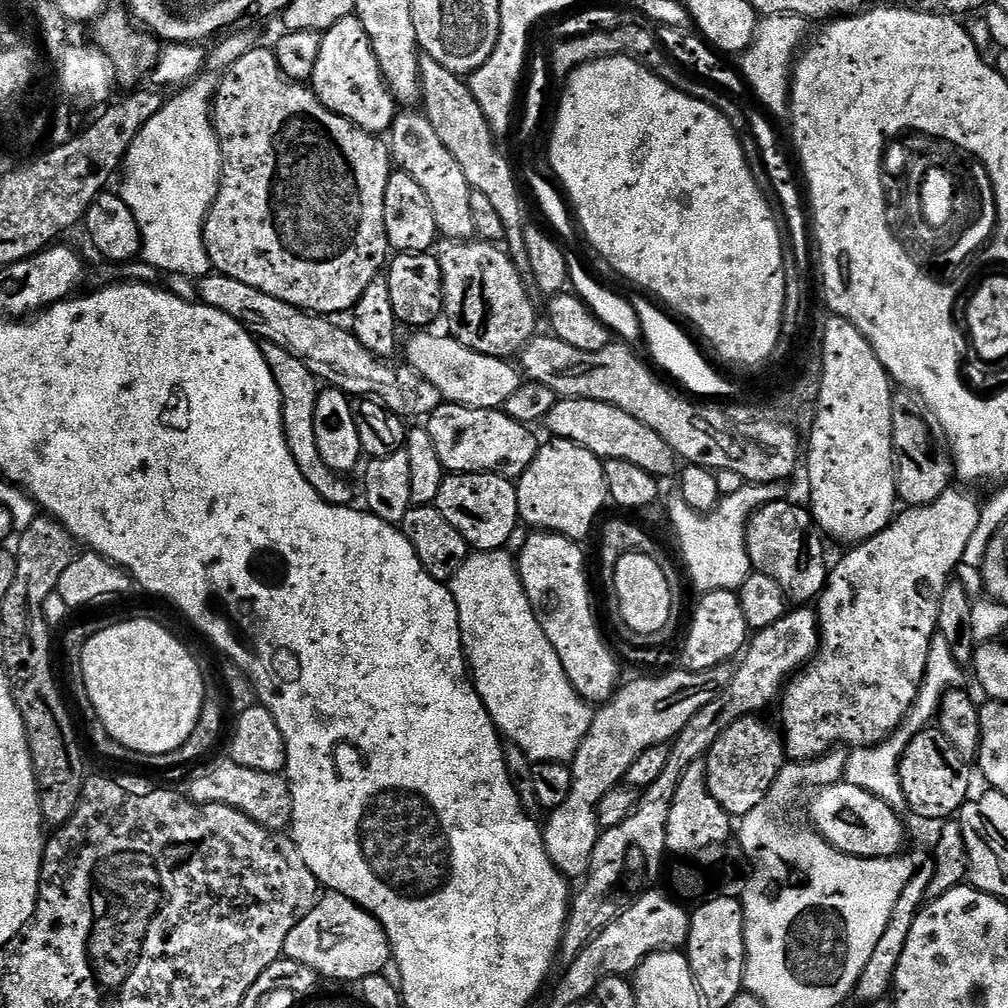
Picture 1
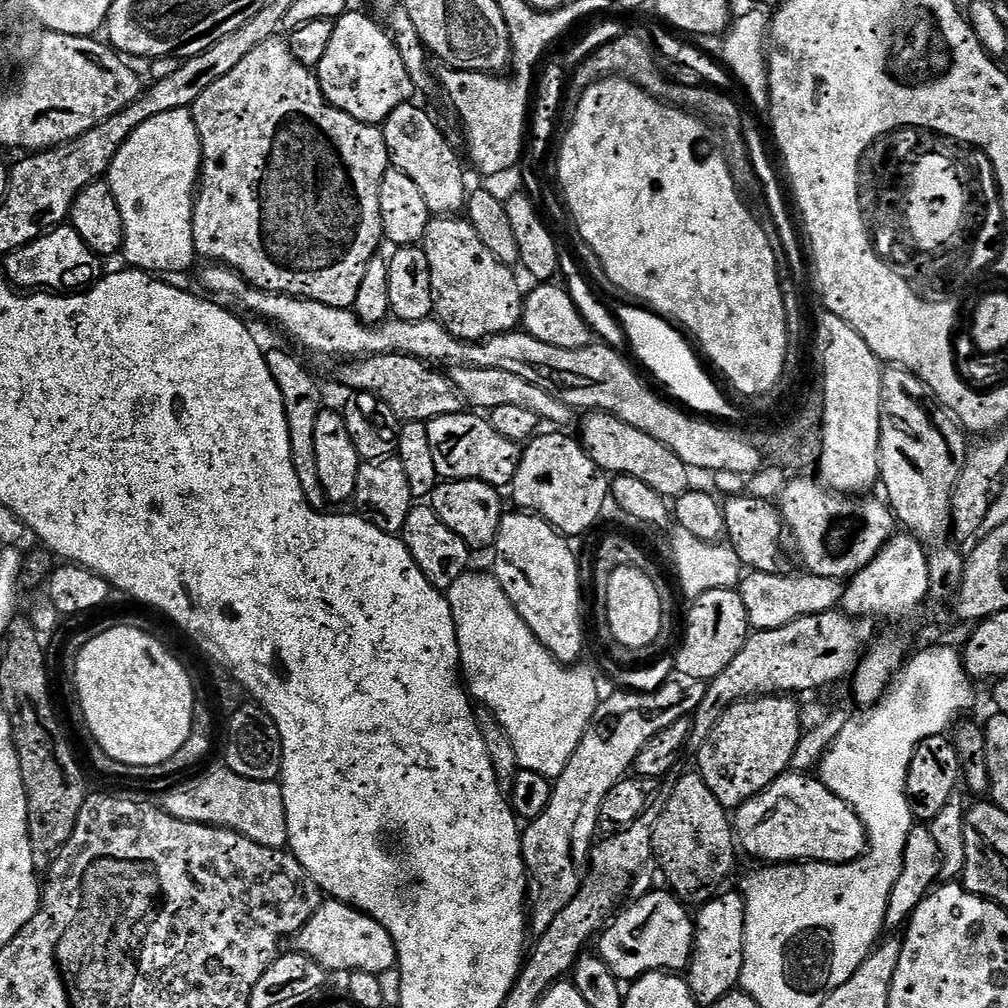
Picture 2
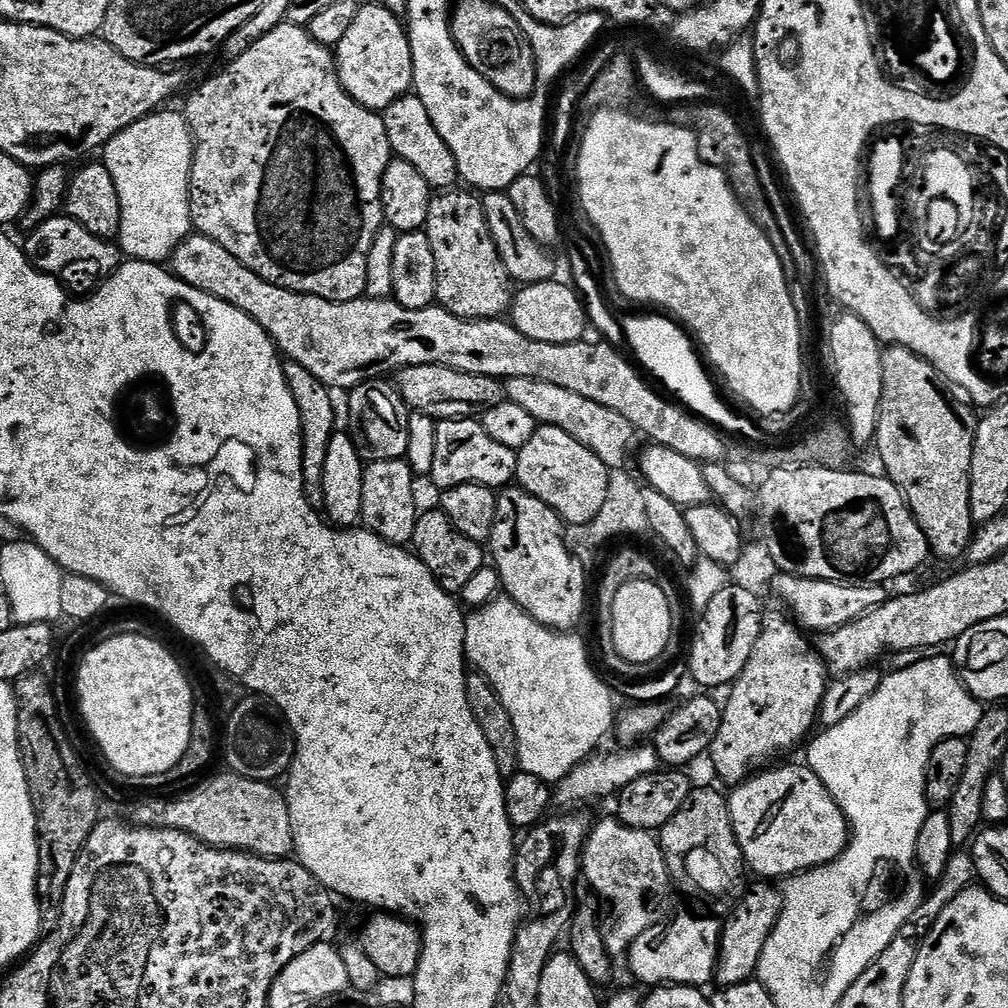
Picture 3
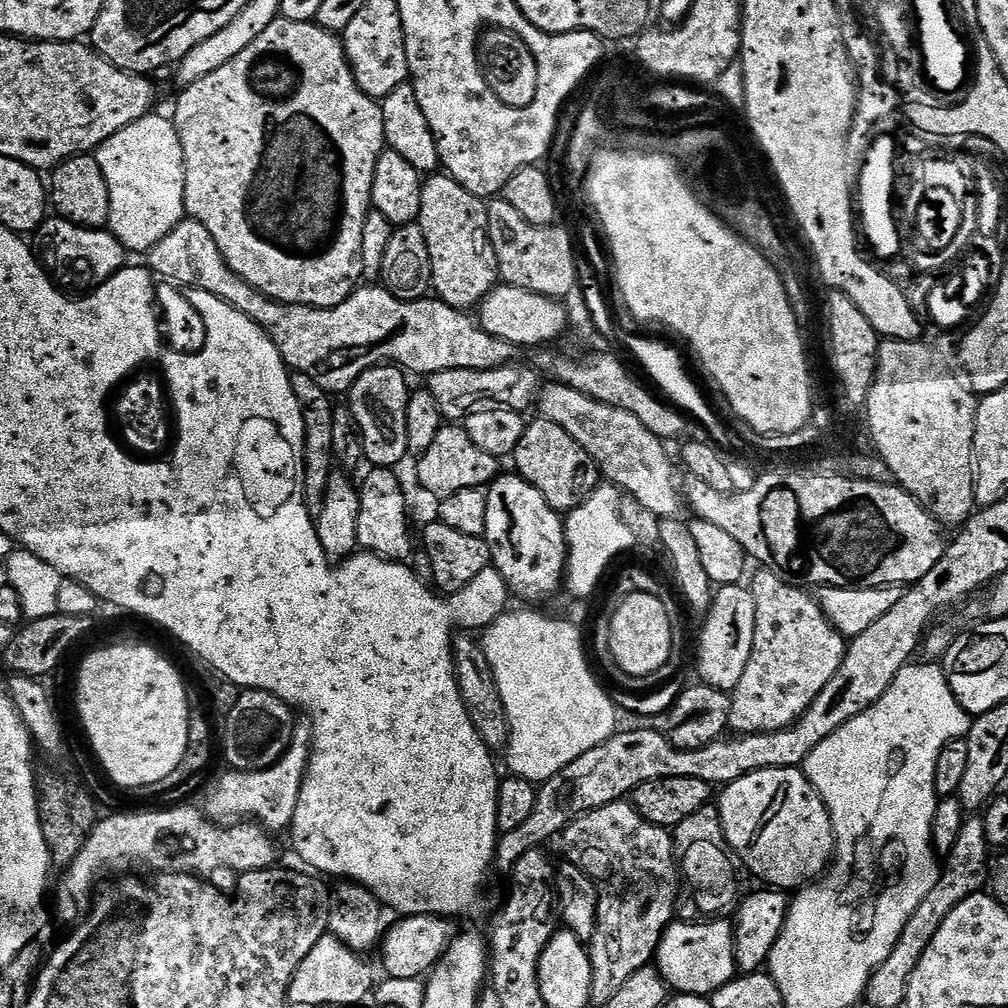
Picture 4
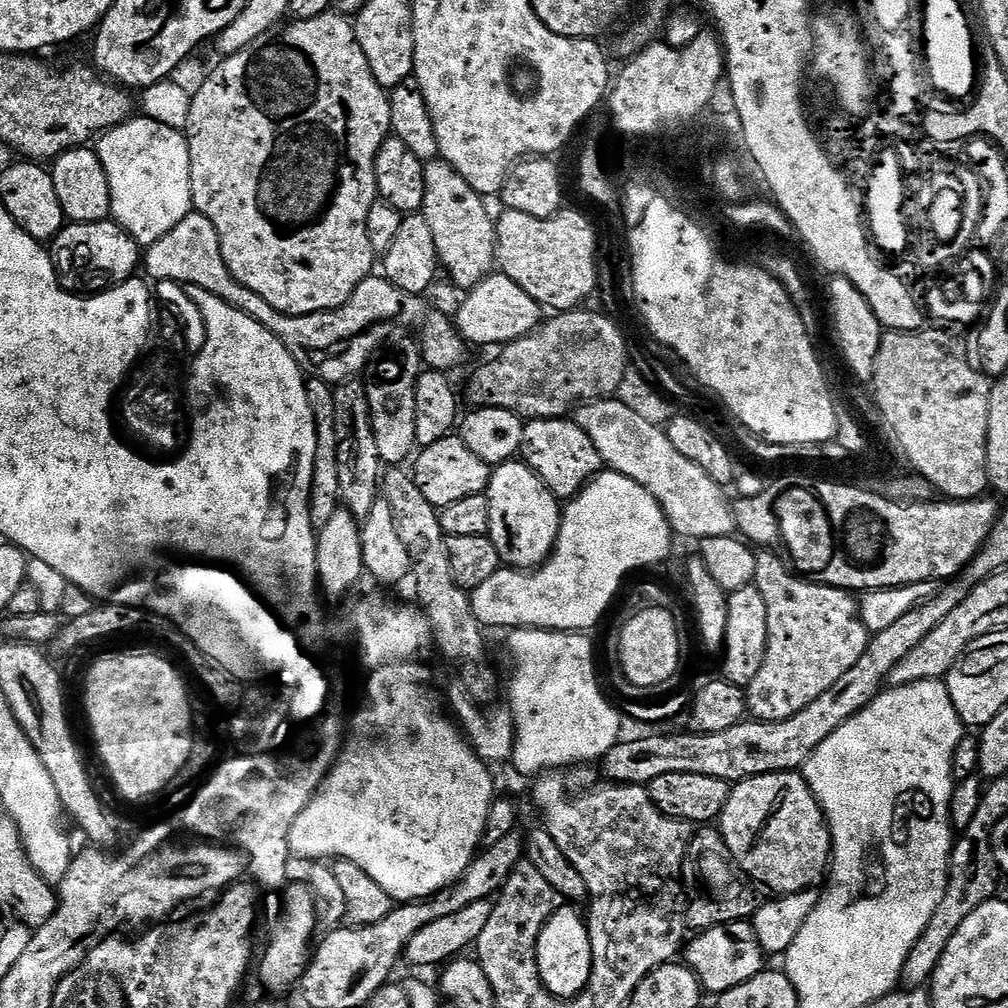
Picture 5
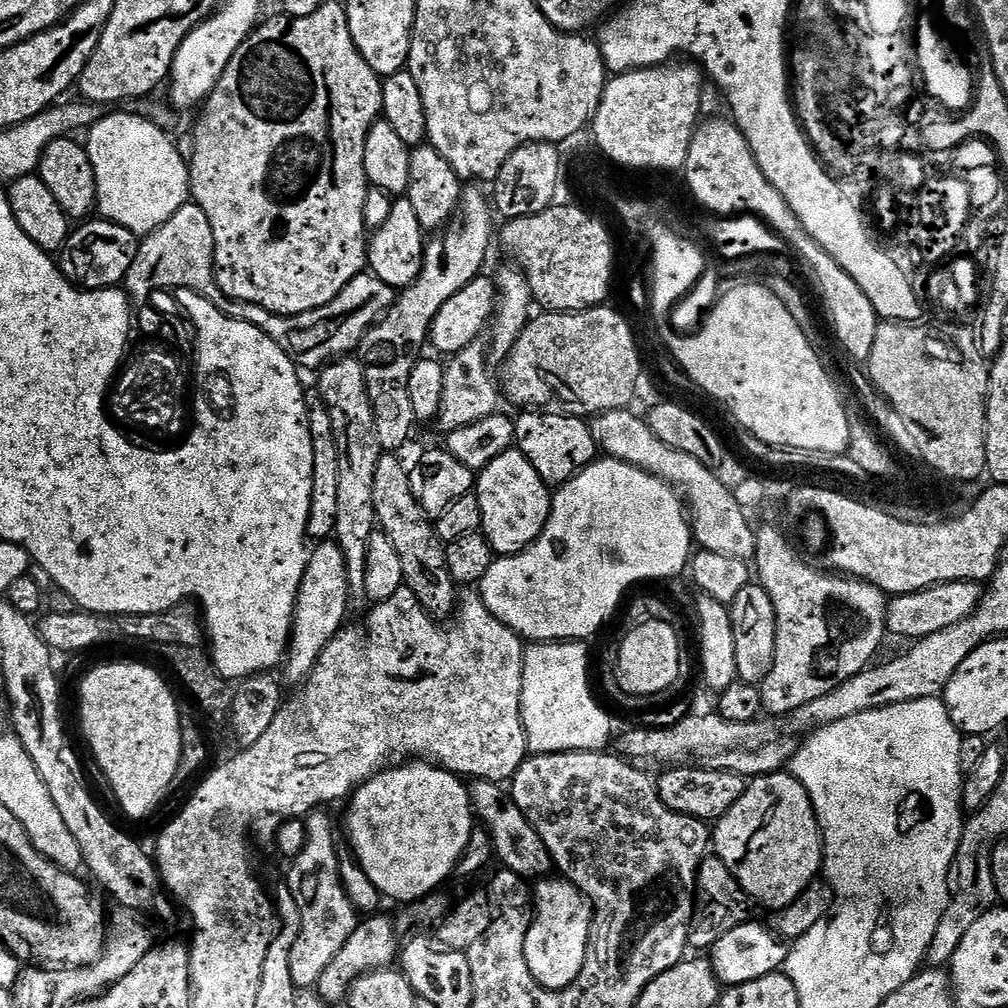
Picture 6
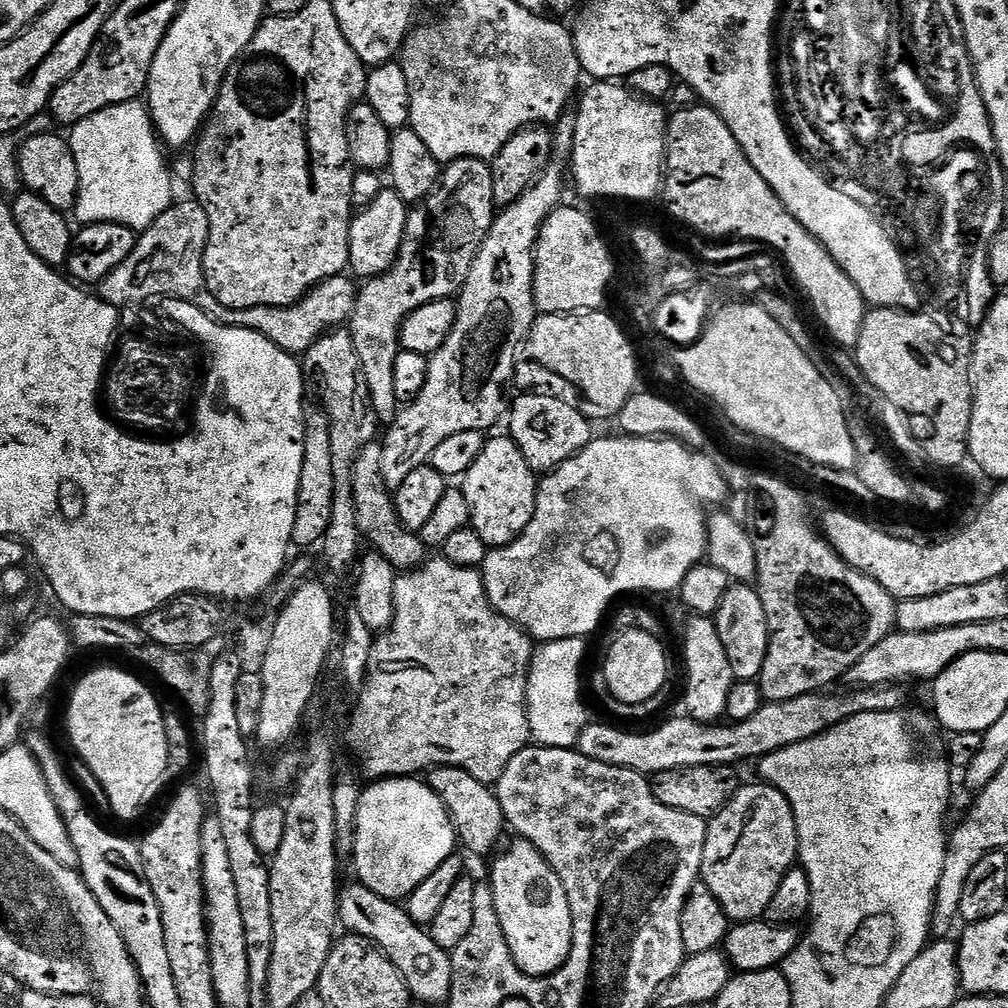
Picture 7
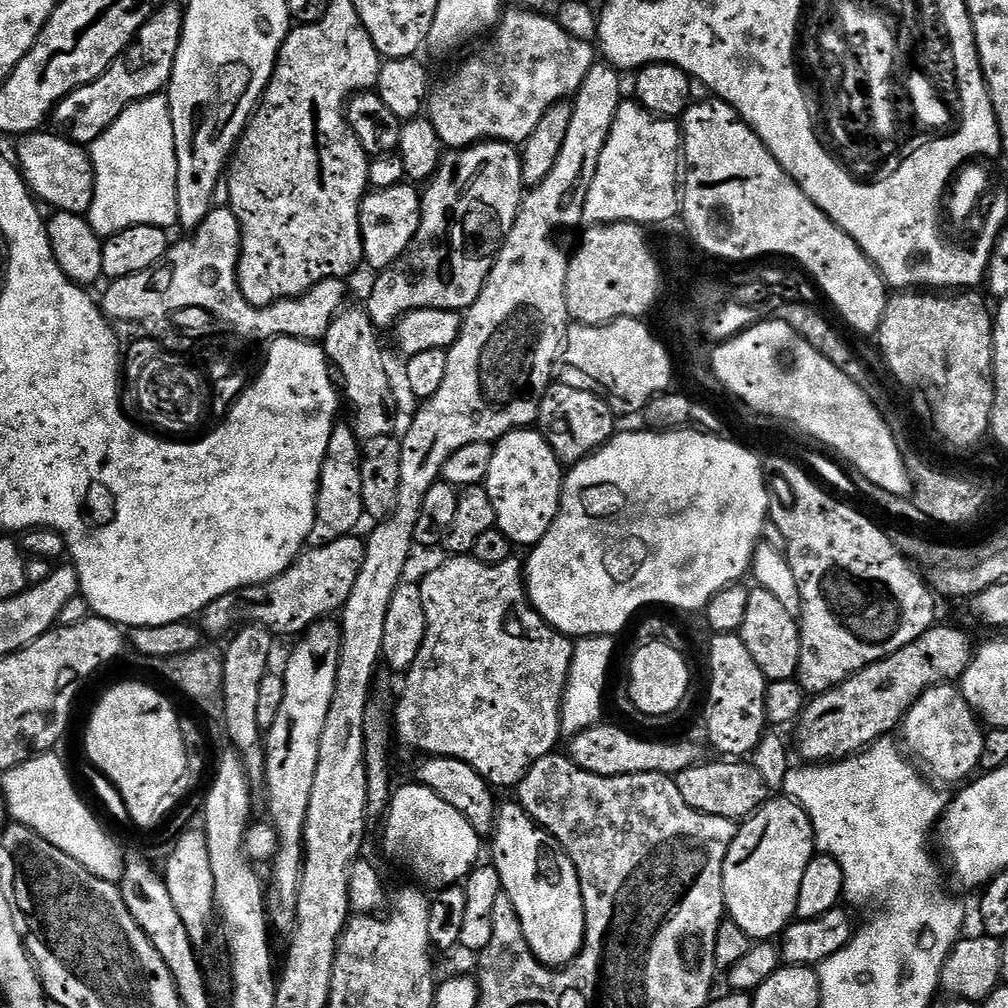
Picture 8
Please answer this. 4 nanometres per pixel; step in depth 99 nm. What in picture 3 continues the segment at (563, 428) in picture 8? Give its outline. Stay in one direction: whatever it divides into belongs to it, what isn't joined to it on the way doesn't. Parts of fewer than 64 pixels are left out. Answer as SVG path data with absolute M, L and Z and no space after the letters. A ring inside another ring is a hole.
M546 424L537 427L530 442L526 442L526 446L519 448L516 458L515 483L534 498L546 502L546 506L553 508L565 525L583 526L590 523L605 505L609 471L610 469L598 458L598 454L592 453L586 446L582 446L582 442L570 438L570 434L566 434L566 430L558 430L554 426Z

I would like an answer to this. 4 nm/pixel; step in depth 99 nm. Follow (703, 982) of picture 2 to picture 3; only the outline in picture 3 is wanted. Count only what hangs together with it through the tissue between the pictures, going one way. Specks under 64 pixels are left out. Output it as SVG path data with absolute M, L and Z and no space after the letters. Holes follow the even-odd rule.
M756 882L744 899L727 913L720 930L720 957L716 959L715 983L720 986L741 984L744 980L755 977L756 967L762 954L762 946L766 944L766 938L776 925L776 919L784 908L784 899L779 887L771 888L771 883Z

